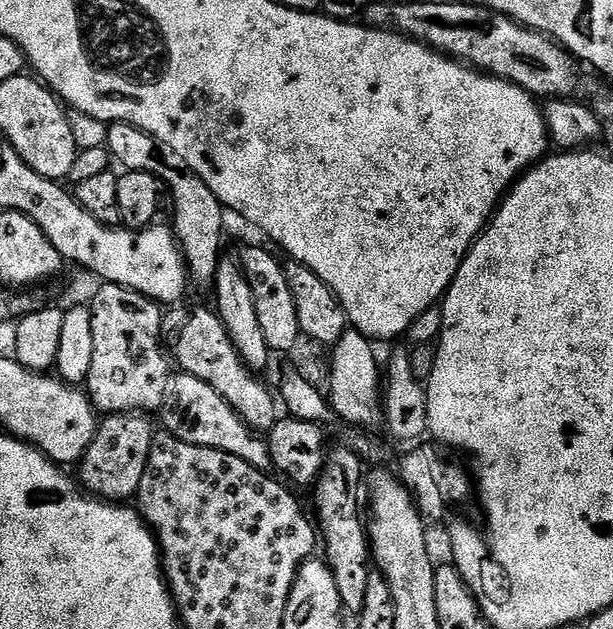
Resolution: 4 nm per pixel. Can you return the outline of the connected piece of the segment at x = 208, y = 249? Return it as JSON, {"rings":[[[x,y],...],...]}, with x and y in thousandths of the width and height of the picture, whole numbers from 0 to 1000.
{"rings":[[[217,197],[181,199],[176,205],[173,234],[194,259],[197,254],[204,261],[201,266],[207,272],[243,273],[264,283],[264,289],[271,289],[271,296],[277,296],[281,304],[277,361],[287,370],[287,383],[294,388],[294,399],[300,404],[312,444],[318,450],[321,445],[326,452],[344,453],[351,447],[352,431],[362,412],[359,393],[365,388],[365,342],[369,342],[369,332],[349,308],[349,302],[343,302],[343,296],[336,296],[336,289],[330,289],[330,283],[323,283],[323,277],[316,270],[310,270],[310,264],[303,264],[303,251],[295,251],[281,234],[258,226],[258,219],[238,213],[230,203],[222,203]]]}

